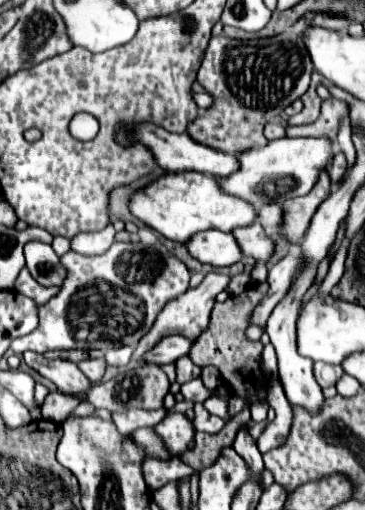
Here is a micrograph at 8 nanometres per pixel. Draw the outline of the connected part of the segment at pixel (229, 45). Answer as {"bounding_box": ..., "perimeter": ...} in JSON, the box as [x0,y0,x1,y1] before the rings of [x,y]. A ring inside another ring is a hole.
{"bounding_box":[188,30,312,156],"perimeter":[[[292,30],[258,40],[232,40],[224,34],[212,36],[198,70],[198,82],[212,94],[214,106],[188,126],[188,134],[200,144],[236,156],[266,146],[268,140],[262,134],[264,124],[272,122],[308,90],[312,70],[308,50]]]}

